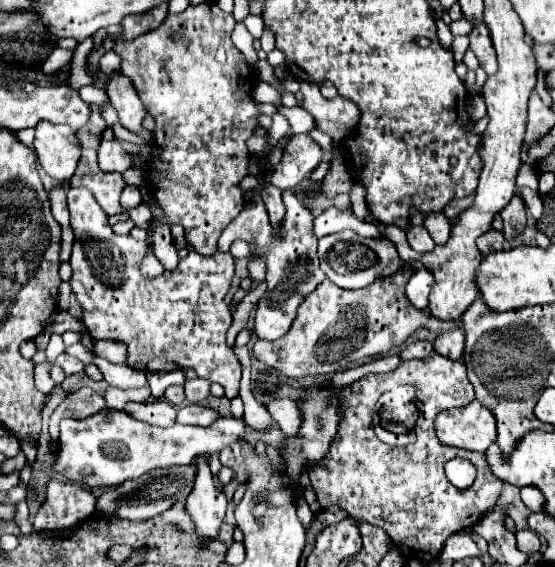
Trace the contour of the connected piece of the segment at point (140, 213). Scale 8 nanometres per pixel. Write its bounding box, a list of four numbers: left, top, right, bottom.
[128,201,152,227]

